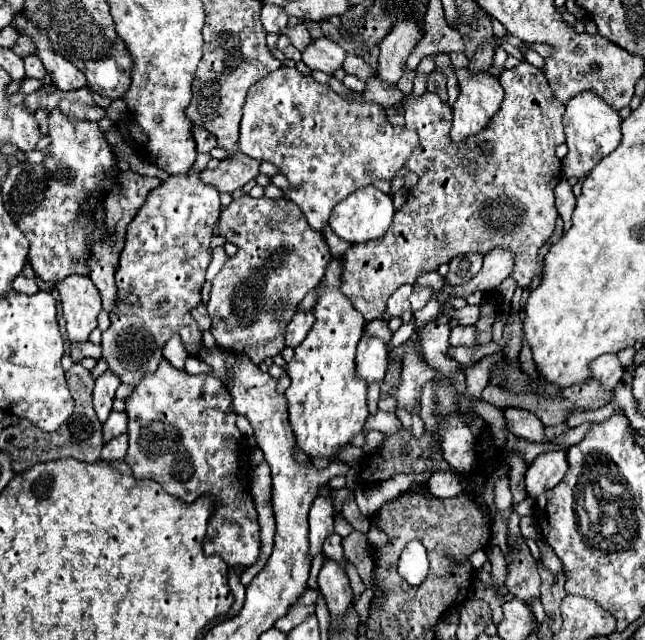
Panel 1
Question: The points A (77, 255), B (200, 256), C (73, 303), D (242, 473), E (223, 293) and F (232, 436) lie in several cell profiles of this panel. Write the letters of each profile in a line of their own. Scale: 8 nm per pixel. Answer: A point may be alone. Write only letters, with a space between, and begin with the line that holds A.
A
B
C
D F
E

